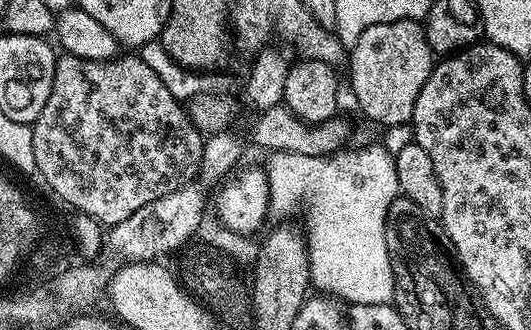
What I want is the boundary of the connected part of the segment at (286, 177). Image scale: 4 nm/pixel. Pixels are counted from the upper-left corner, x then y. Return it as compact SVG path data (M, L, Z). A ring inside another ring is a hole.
M383 146L351 149L344 148L321 156L272 153L271 159L265 163L271 193L270 213L293 214L303 207L302 225L307 240L307 258L311 262L311 286L316 291L334 294L347 304L385 304L395 296L395 277L385 244L385 224L393 200L400 197L397 168L392 151Z

